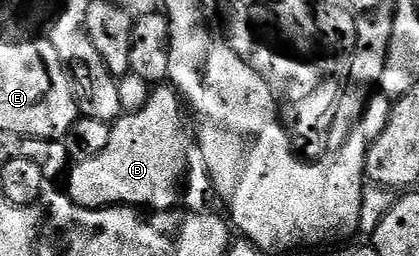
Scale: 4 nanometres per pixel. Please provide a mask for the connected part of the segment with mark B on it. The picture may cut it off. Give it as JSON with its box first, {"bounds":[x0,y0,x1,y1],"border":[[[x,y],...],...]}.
{"bounds":[67,85,211,212],"border":[[[169,85],[158,86],[156,90],[150,94],[147,105],[143,109],[122,114],[121,118],[118,119],[116,123],[112,124],[112,126],[110,126],[109,140],[107,141],[107,145],[103,148],[103,150],[95,157],[91,157],[87,161],[76,164],[76,166],[74,166],[72,170],[68,172],[67,180],[68,179],[69,188],[67,188],[67,194],[69,198],[72,199],[74,203],[78,203],[78,205],[81,207],[91,207],[94,209],[100,209],[102,207],[136,207],[138,209],[148,209],[150,212],[175,211],[178,209],[204,212],[206,208],[208,208],[205,206],[207,206],[209,203],[209,195],[211,199],[209,170],[203,161],[203,153],[199,149],[199,145],[197,144],[190,124],[187,122],[187,115],[183,110],[182,100],[179,98],[176,90],[174,90],[174,88]]]}

